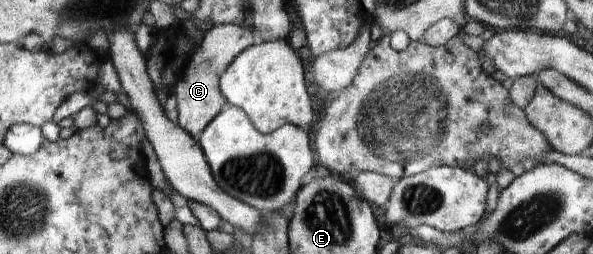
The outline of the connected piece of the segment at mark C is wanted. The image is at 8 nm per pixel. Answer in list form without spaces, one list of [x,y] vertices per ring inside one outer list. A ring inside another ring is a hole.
[[[251,24],[243,27],[233,25],[215,25],[207,29],[199,46],[189,58],[185,71],[181,72],[172,92],[176,98],[178,110],[177,124],[186,130],[196,141],[203,129],[221,112],[227,104],[227,99],[220,89],[220,76],[227,67],[248,46],[253,45],[253,27]]]

